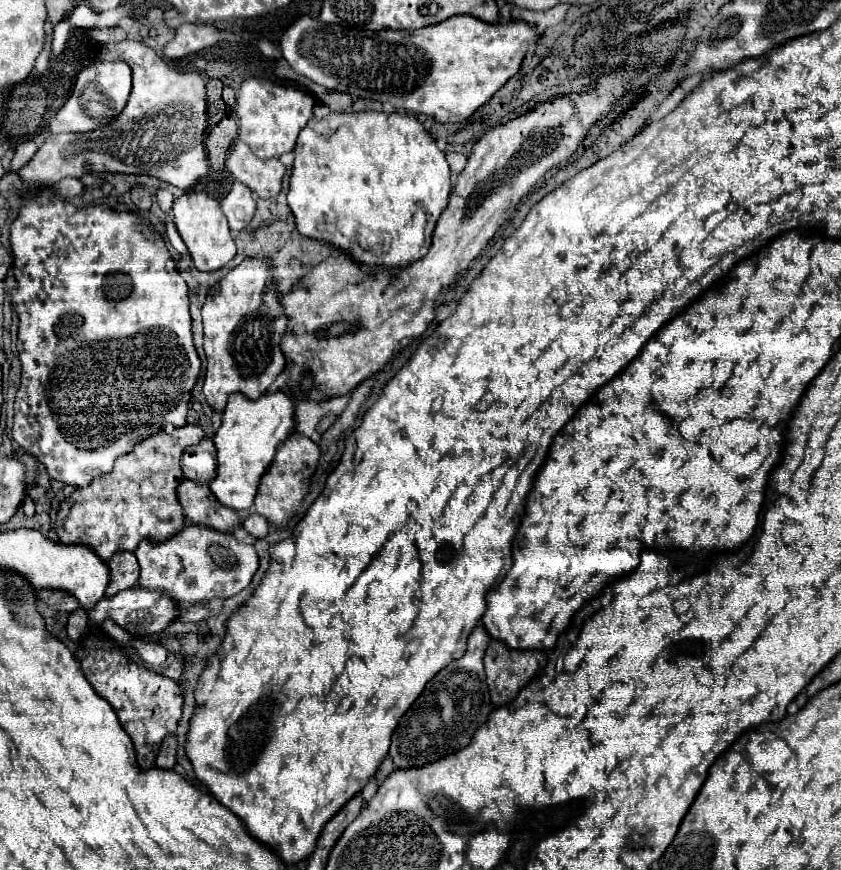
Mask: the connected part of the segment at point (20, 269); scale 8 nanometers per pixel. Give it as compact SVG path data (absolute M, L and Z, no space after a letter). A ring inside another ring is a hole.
M37 186L35 196L21 198L19 216L11 224L11 250L13 250L13 276L17 280L17 286L9 292L9 302L13 306L13 312L19 316L19 358L23 366L21 374L21 386L15 398L15 420L13 420L13 438L19 442L19 446L35 456L47 470L47 474L53 480L59 480L63 484L85 488L91 484L95 476L107 474L113 470L113 462L119 454L131 452L133 444L141 438L147 438L147 430L99 430L99 414L125 414L123 410L139 410L149 406L165 406L167 420L165 424L171 426L185 426L187 420L179 420L179 414L187 414L189 402L191 402L191 388L197 382L201 360L193 348L191 338L191 316L189 316L189 298L187 298L187 284L177 272L177 266L169 254L169 248L161 234L149 224L149 220L141 218L135 212L115 212L109 206L95 206L95 208L77 208L71 202L59 198L59 194L53 190L53 186ZM121 438L119 444L113 440Z

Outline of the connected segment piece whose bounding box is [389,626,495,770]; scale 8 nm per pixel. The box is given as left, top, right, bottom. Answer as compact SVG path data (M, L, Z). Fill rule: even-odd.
M477 626L469 636L469 646L463 658L445 666L405 712L393 732L393 742L389 748L395 768L419 768L455 754L465 748L473 740L473 734L487 722L489 714L495 710L483 670L483 654L489 640L487 630Z

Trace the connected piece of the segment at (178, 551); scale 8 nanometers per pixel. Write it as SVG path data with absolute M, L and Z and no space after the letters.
M187 526L173 538L153 544L141 542L135 550L141 576L141 588L159 588L181 604L195 604L213 598L231 598L251 582L259 568L259 558L251 544L239 542L233 534L217 532L203 526Z

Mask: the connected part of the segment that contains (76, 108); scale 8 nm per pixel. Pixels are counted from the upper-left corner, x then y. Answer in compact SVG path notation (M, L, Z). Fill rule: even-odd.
M95 62L81 68L71 98L51 122L51 134L89 132L109 124L125 108L129 94L131 94L131 70L125 62Z

